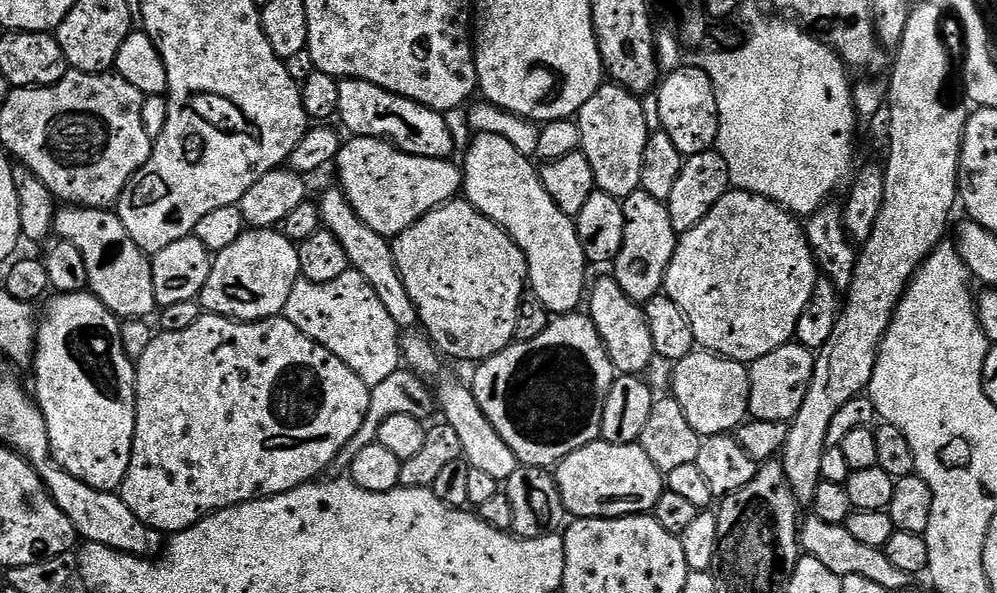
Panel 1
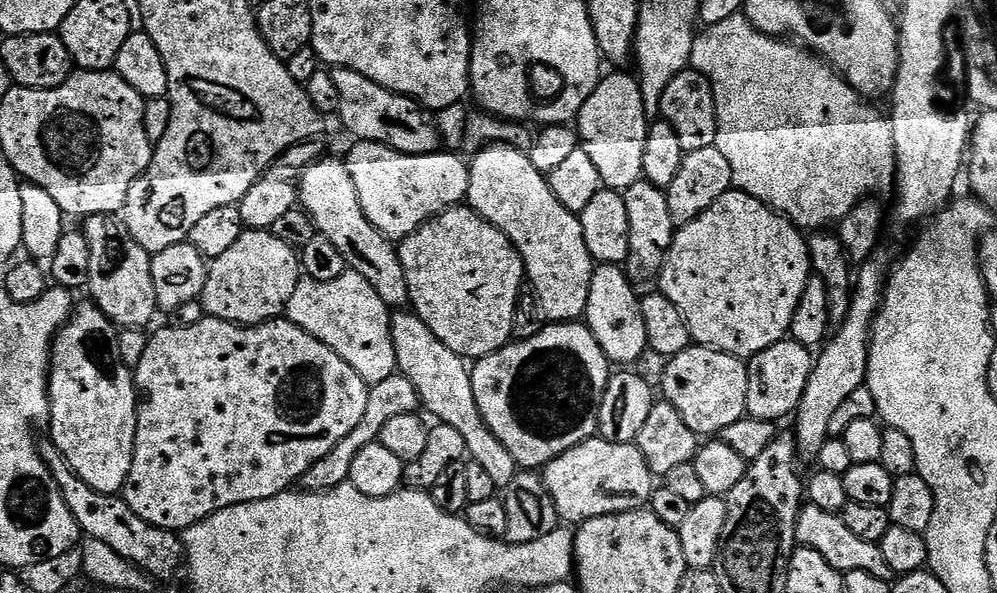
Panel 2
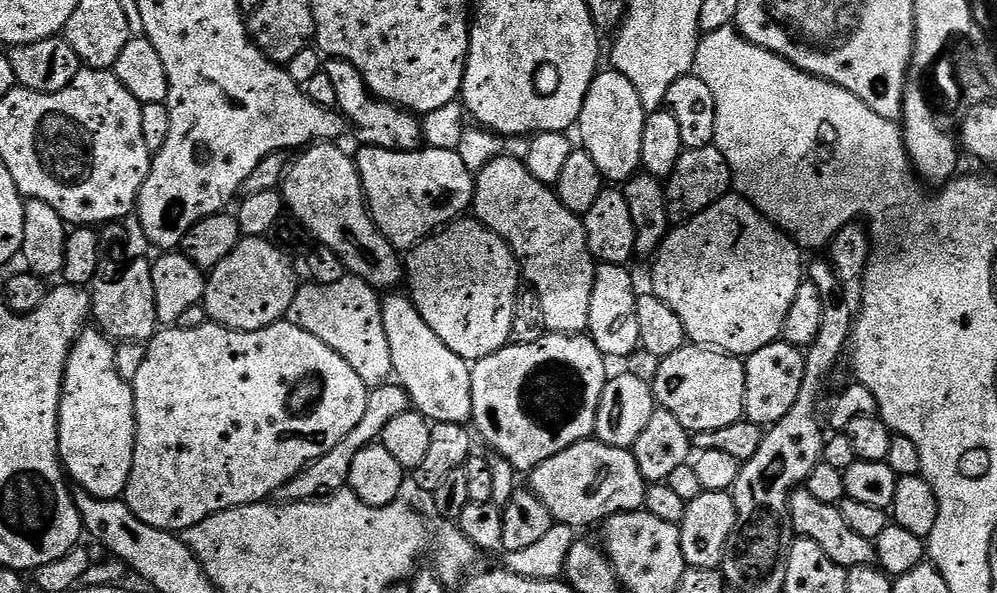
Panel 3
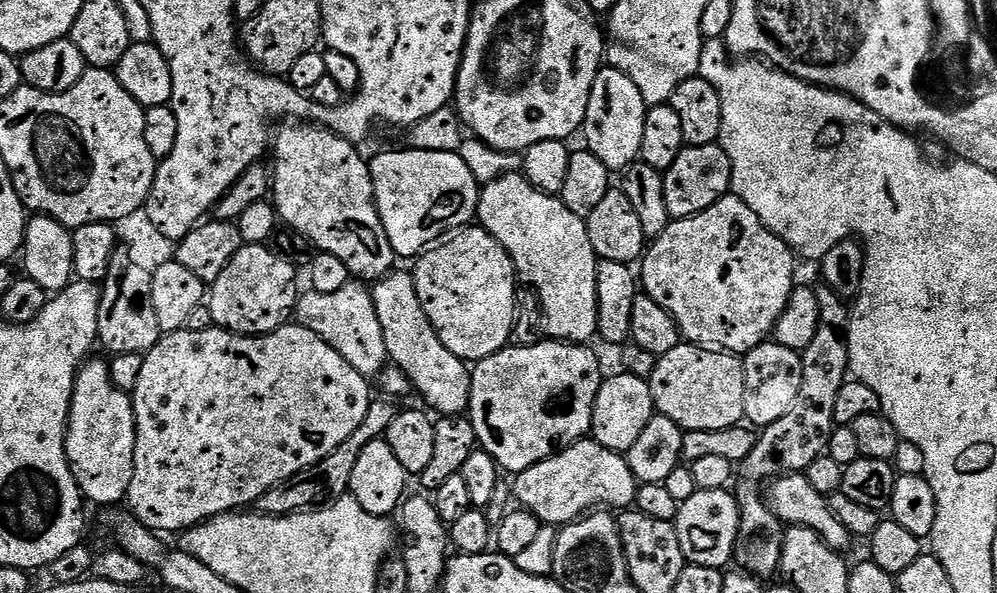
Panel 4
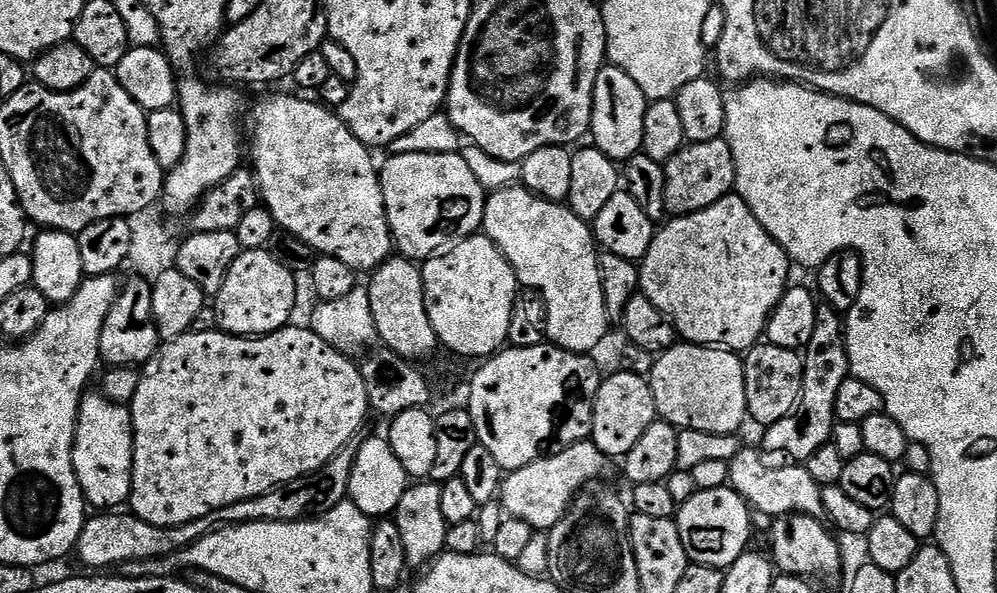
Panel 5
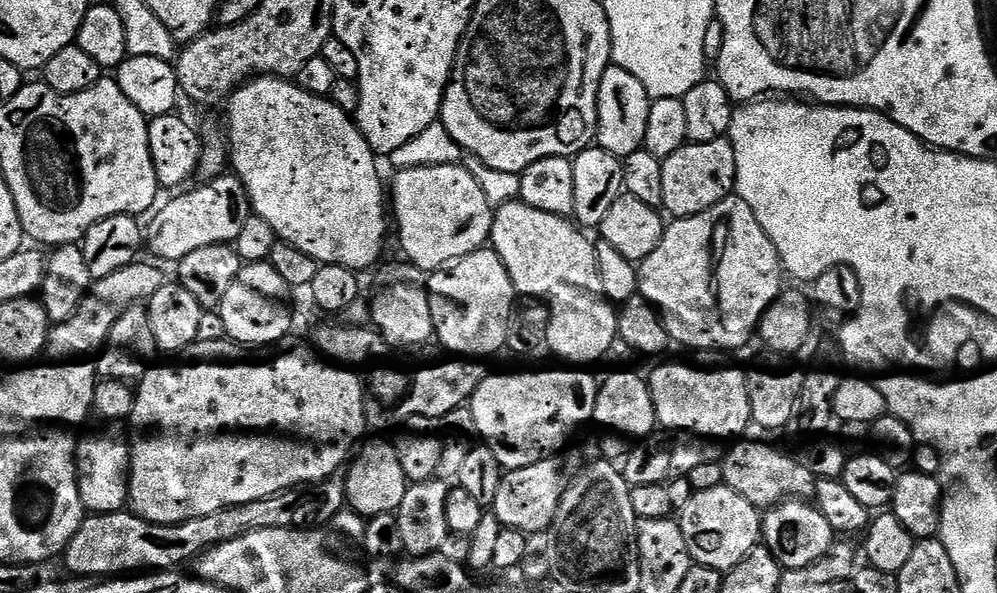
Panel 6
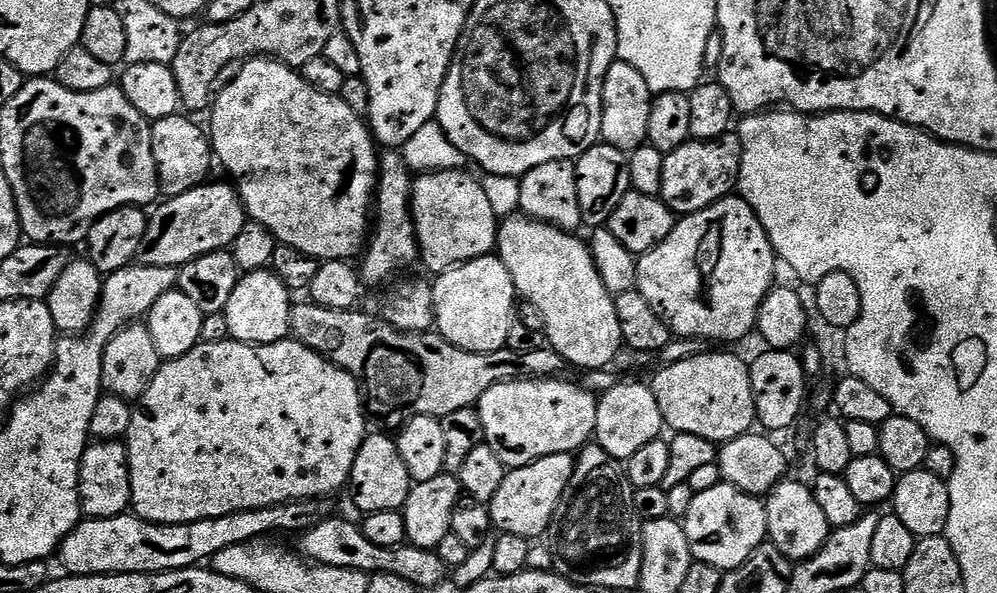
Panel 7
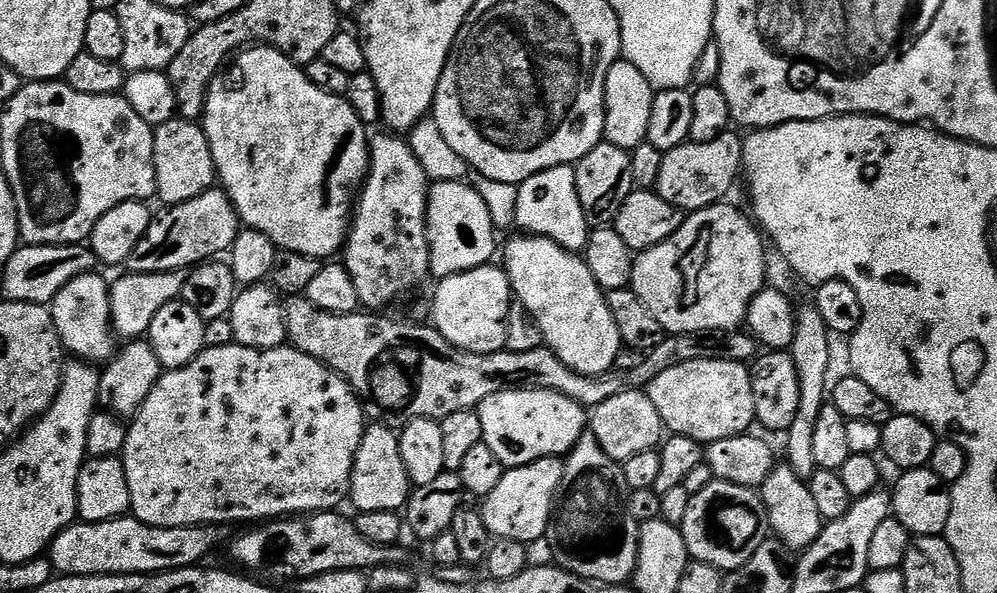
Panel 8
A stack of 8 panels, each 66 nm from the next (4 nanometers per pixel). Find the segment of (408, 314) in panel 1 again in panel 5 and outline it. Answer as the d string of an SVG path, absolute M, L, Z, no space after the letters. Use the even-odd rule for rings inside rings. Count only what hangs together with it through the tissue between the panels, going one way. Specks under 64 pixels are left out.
M300 94L295 95L268 96L265 100L258 101L252 108L252 164L250 163L250 170L256 176L256 186L260 189L260 199L263 207L267 208L269 214L275 218L277 225L283 231L302 238L302 242L310 245L313 252L320 256L338 258L338 262L346 262L346 266L350 266L358 274L364 274L364 272L372 274L376 269L382 267L394 252L392 231L388 225L386 206L382 198L378 164L372 161L373 153L370 149L362 142L358 142L358 138L354 138L352 131L341 122L339 115L333 109L317 102L315 99L305 98Z

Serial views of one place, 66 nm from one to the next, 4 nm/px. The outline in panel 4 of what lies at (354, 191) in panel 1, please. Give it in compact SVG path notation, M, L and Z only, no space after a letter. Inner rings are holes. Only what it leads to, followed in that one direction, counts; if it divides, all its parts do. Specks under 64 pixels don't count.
M407 146L401 148L401 152L380 152L376 157L371 157L372 185L376 209L390 238L390 246L396 251L397 257L416 258L449 234L459 233L477 219L476 207L480 201L482 186L476 181L474 174L470 174L470 166L462 162L459 152L435 152Z

